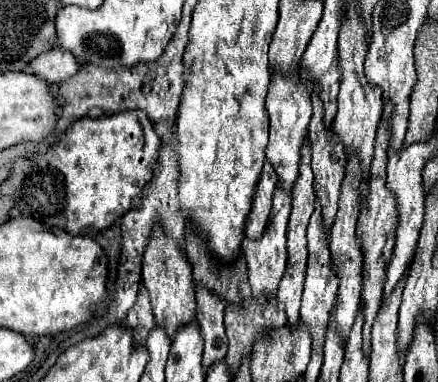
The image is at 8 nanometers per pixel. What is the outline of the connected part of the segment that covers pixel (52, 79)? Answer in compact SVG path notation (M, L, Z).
M53 47L51 51L33 59L29 63L27 71L35 73L37 77L45 79L47 83L63 83L65 79L73 77L79 71L79 67L81 65L77 63L77 59L69 51Z

